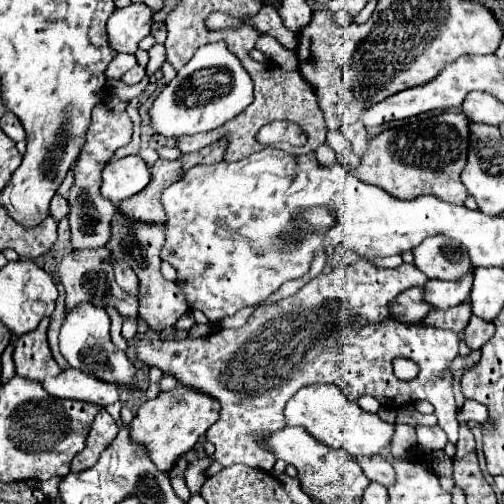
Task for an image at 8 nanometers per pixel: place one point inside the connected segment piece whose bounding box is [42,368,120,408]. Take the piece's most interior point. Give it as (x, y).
(72, 384)

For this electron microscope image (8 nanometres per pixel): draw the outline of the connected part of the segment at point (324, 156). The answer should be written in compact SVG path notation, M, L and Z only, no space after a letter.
M322 144L322 146L316 150L316 156L318 156L318 162L322 162L322 166L330 166L330 164L338 162L336 152L334 152L328 144Z

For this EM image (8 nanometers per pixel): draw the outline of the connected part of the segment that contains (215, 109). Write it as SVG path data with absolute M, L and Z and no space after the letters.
M212 42L196 50L192 60L176 78L156 96L148 116L150 126L164 138L180 138L198 132L210 132L238 116L254 100L254 82L244 70L240 58L230 52L226 42Z

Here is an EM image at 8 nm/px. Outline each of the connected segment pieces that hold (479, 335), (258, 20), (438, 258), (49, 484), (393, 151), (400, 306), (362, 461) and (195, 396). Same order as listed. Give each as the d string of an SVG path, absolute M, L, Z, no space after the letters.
M472 316L468 326L464 328L464 336L466 336L466 344L472 348L472 350L478 350L482 348L494 334L494 324L492 322L484 322L482 318L478 316Z
M264 6L264 8L250 20L250 24L252 24L254 28L258 28L260 34L268 34L268 36L276 38L282 46L286 46L286 48L290 48L290 50L296 48L296 34L290 32L290 30L284 26L284 22L282 22L282 18L278 16L278 12L276 12L274 6Z
M440 234L440 238L432 236L422 240L414 250L414 266L418 270L422 270L428 278L438 278L438 280L450 280L450 278L460 278L466 270L472 270L470 266L470 258L466 254L464 246L458 246L458 242L454 242L452 238L446 238Z
M53 477L49 480L42 481L40 482L40 489L48 499L54 499L58 496L58 486L61 481L62 477Z
M442 112L438 116L420 114L418 118L402 120L394 128L374 136L370 140L368 152L360 160L360 166L356 170L352 170L352 174L356 174L356 178L360 178L362 182L380 186L382 190L386 190L392 196L402 198L402 200L410 200L410 198L416 198L422 194L432 194L432 196L438 196L452 204L464 204L468 198L468 190L462 184L460 174L466 166L468 146L470 146L470 124L464 118L464 114L460 114L460 112Z
M412 288L398 294L398 298L394 298L394 304L390 304L390 310L402 322L422 322L432 306L424 300L422 288Z
M352 456L352 458L354 462L360 464L360 468L370 480L376 480L384 486L390 486L390 482L394 482L394 468L382 456Z
M178 384L170 392L160 392L156 398L144 402L130 422L130 432L134 442L148 446L150 458L158 466L158 470L168 472L178 456L194 448L194 444L206 434L206 430L220 418L220 404L216 398L194 390L190 386Z

